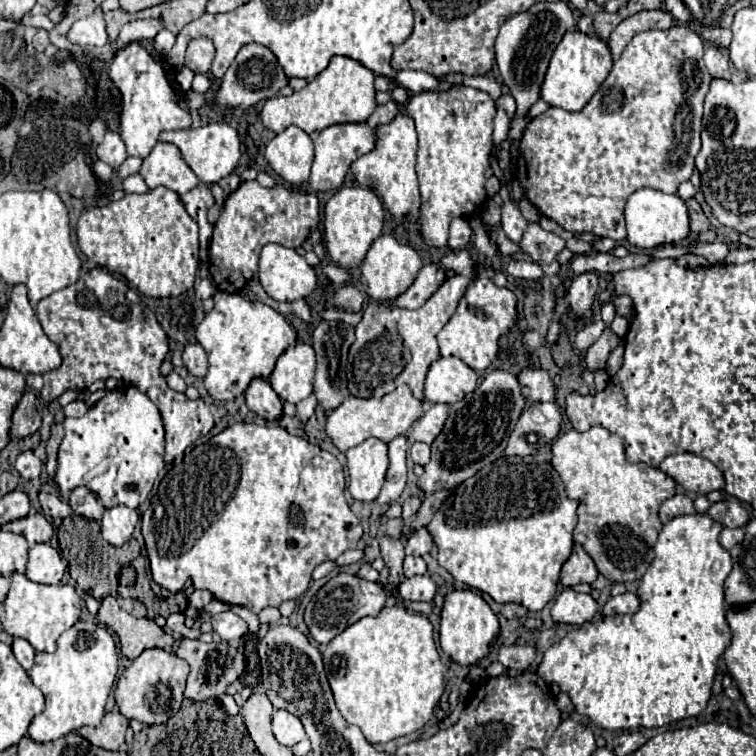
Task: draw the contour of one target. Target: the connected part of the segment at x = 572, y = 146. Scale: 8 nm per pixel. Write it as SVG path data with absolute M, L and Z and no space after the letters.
M675 24L669 30L647 30L637 34L629 46L623 50L621 58L613 64L609 76L605 78L605 82L601 84L601 88L593 94L593 98L587 102L587 106L579 112L567 112L561 108L549 108L543 114L539 114L537 118L533 118L529 122L529 126L523 132L523 138L519 142L519 158L517 158L517 180L521 184L521 188L525 190L525 196L529 198L529 202L547 218L555 220L559 226L563 226L569 232L593 232L597 236L607 236L613 238L615 242L623 240L627 236L625 232L625 216L623 216L623 208L627 198L639 190L639 188L653 188L659 192L667 192L673 194L677 192L677 186L685 180L691 178L693 170L695 170L695 156L701 148L701 116L703 116L703 98L709 90L711 84L711 74L705 68L703 62L703 40L699 34L695 34L687 24Z

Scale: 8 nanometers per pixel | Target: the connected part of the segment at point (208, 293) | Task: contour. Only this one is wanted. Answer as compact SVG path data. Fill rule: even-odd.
M209 278L195 282L195 294L197 294L201 300L211 298L215 292L217 292L217 286L215 286L215 284L213 284L213 280L209 280Z

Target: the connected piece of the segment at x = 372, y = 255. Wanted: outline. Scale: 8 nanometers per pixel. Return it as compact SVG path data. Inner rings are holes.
M383 234L373 242L365 260L361 262L361 284L363 290L377 302L395 300L413 284L419 268L421 268L421 256L411 246L399 244L393 236Z

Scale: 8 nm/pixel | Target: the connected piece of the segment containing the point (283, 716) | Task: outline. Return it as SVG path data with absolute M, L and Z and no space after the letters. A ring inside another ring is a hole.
M287 710L273 712L273 734L287 748L293 748L297 742L301 742L305 738L301 720Z

